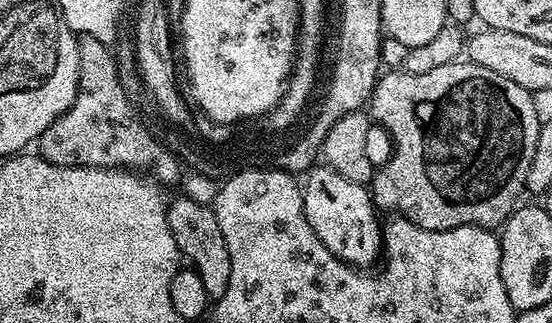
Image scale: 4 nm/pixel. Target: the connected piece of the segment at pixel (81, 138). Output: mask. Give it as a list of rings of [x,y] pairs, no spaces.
[[[89,36],[79,37],[78,46],[78,74],[80,85],[76,97],[67,110],[54,122],[50,122],[47,130],[41,134],[38,141],[38,154],[46,162],[54,162],[54,166],[70,166],[71,168],[123,168],[125,170],[139,170],[149,177],[155,178],[161,185],[169,186],[180,176],[182,164],[173,153],[168,153],[154,137],[148,133],[148,128],[136,117],[132,109],[133,101],[122,90],[122,82],[115,70],[113,49],[107,44],[98,42],[98,38]]]

